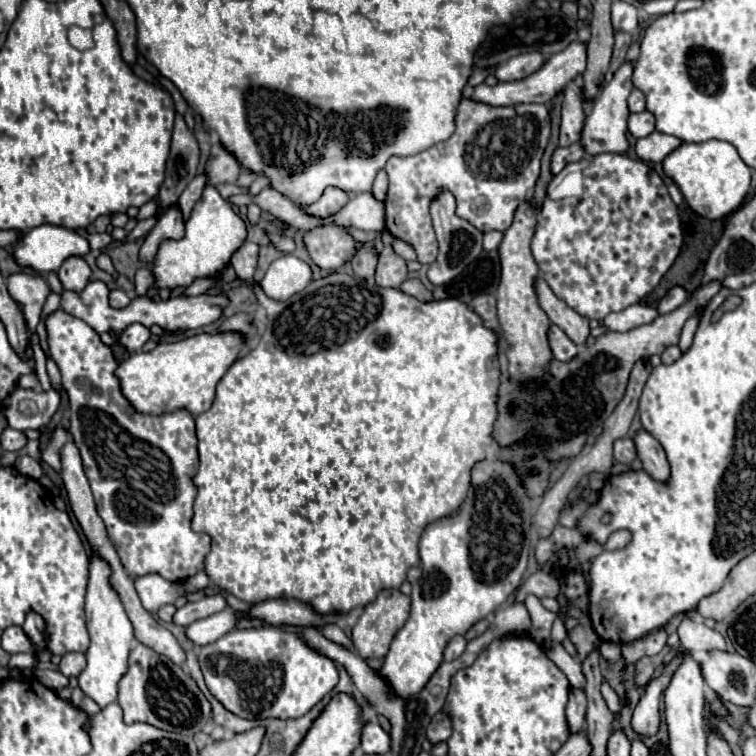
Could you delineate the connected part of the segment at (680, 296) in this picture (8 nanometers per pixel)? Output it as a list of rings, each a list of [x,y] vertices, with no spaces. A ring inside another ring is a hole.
[[[673,287],[661,301],[659,301],[659,305],[657,305],[657,311],[659,311],[659,315],[665,315],[665,313],[671,313],[671,311],[675,311],[679,305],[683,305],[685,301],[687,301],[687,291],[683,289],[683,287]]]

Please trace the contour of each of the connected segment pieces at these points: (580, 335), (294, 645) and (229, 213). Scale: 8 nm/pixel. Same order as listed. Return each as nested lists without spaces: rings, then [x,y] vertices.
[[[539,275],[535,279],[535,293],[539,297],[541,309],[547,313],[547,317],[551,319],[551,323],[555,323],[557,327],[561,327],[573,343],[583,345],[585,339],[589,337],[589,319],[581,317],[569,305],[565,305],[559,297],[555,297],[555,293],[545,283],[543,275]]]
[[[279,627],[257,629],[233,629],[219,637],[215,643],[199,647],[199,665],[211,695],[231,713],[241,719],[299,719],[309,713],[327,693],[331,693],[339,681],[335,663],[325,655],[309,649],[295,633],[285,633]]]
[[[207,185],[203,197],[193,207],[191,219],[185,223],[185,237],[179,241],[163,241],[153,263],[155,287],[175,289],[189,287],[197,277],[209,277],[229,265],[233,251],[245,243],[245,221],[231,209],[213,185]]]

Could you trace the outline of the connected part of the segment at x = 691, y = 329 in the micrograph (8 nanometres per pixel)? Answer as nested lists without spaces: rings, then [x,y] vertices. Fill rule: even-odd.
[[[689,317],[689,319],[685,321],[685,327],[683,327],[683,331],[681,331],[681,341],[679,341],[679,349],[681,349],[681,351],[687,351],[687,349],[689,349],[691,341],[693,341],[693,335],[695,335],[695,331],[697,331],[697,325],[699,325],[699,317]]]

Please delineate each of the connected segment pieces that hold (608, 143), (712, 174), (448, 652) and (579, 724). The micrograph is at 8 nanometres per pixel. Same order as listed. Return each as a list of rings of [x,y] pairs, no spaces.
[[[625,61],[615,73],[613,79],[609,83],[603,85],[603,89],[599,91],[595,103],[591,105],[591,111],[585,119],[585,129],[583,129],[583,137],[581,137],[581,145],[585,147],[585,151],[589,155],[599,155],[599,153],[625,153],[629,143],[627,143],[627,119],[629,119],[629,109],[627,109],[627,97],[633,89],[631,83],[631,75],[633,75],[633,63]]]
[[[717,139],[703,143],[681,143],[663,159],[663,171],[675,181],[687,205],[707,219],[721,219],[739,209],[751,183],[751,169],[741,161],[737,149],[733,149],[727,141]]]
[[[453,637],[449,643],[447,643],[447,647],[445,647],[445,653],[443,653],[443,657],[445,657],[445,661],[453,661],[453,659],[457,659],[463,651],[465,651],[465,645],[467,645],[467,641],[465,641],[465,637]]]
[[[571,687],[569,703],[567,703],[567,709],[565,709],[569,733],[579,733],[579,731],[585,729],[585,709],[587,709],[585,691]]]

